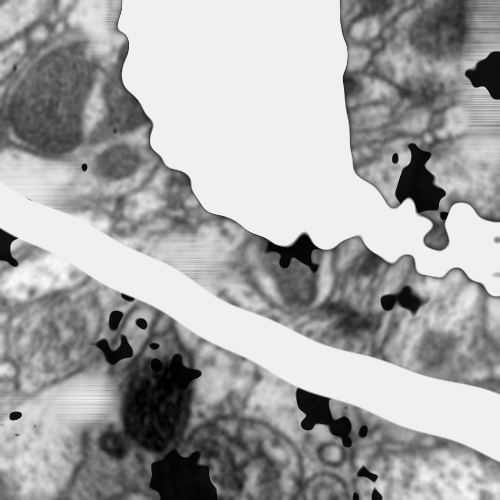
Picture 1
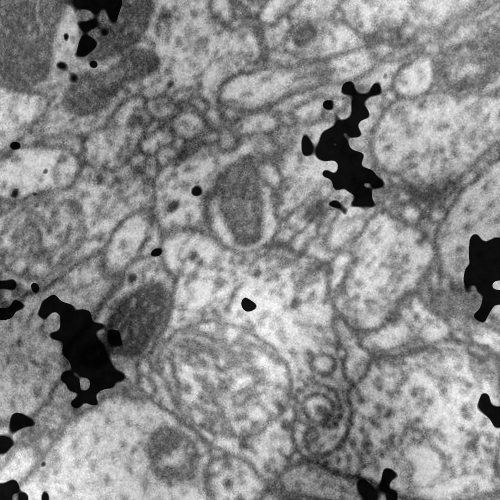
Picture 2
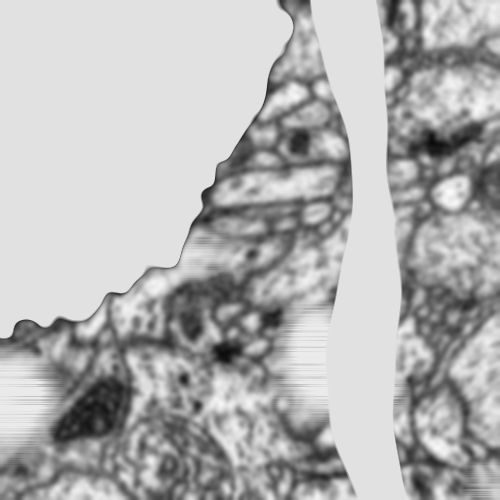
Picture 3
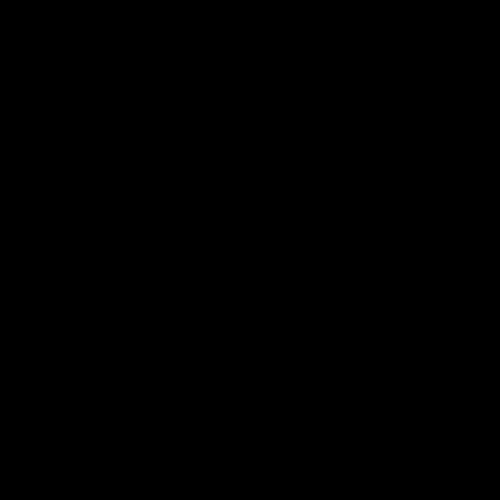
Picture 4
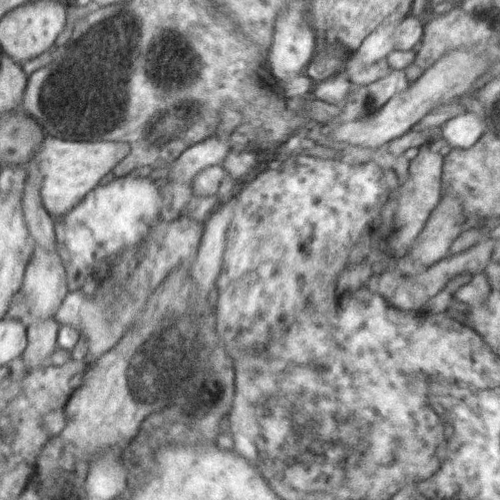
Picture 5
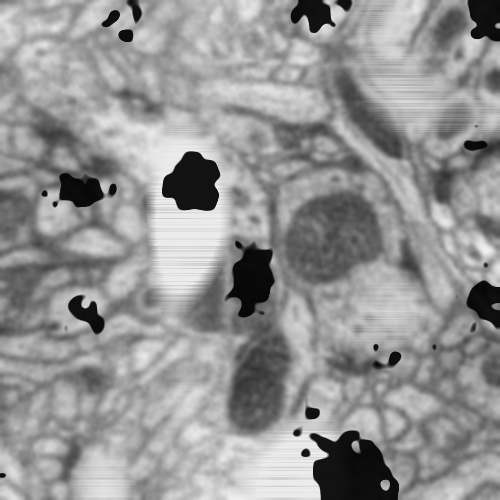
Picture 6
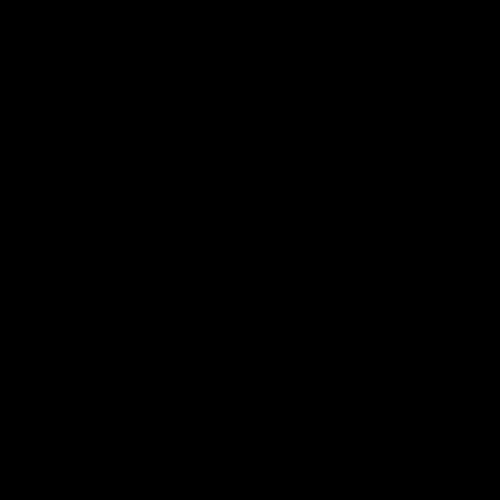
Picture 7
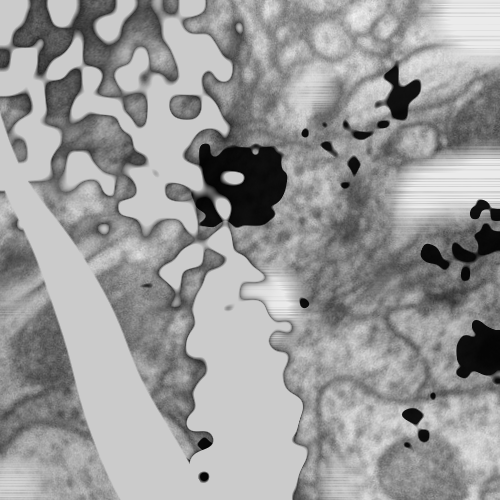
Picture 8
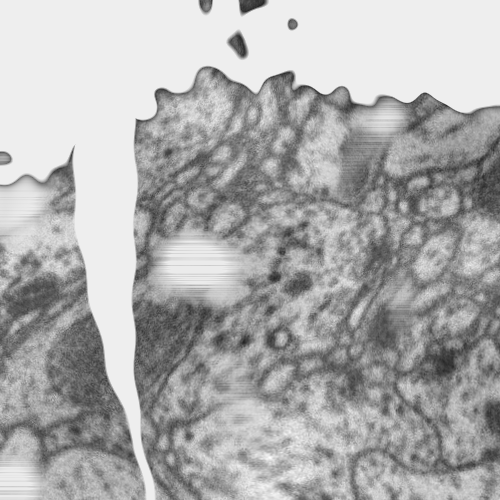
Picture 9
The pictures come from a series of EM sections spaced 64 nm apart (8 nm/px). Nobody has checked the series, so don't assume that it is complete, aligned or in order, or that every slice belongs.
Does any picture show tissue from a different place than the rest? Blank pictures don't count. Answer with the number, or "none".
6

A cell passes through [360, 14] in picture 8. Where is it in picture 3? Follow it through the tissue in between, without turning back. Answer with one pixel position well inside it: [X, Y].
[294, 93]

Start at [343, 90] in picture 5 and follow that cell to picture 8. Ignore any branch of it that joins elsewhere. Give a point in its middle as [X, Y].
[287, 55]

